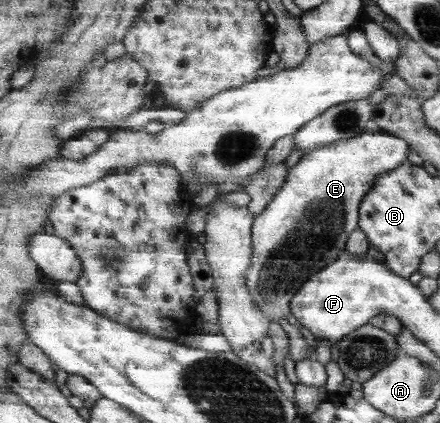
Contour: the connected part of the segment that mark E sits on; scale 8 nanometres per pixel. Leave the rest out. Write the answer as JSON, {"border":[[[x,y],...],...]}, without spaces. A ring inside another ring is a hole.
{"border":[[[373,128],[358,137],[310,151],[296,167],[289,169],[284,187],[253,223],[253,257],[247,271],[247,287],[254,304],[258,304],[268,318],[286,320],[294,296],[302,286],[314,274],[336,262],[338,254],[347,249],[350,234],[359,228],[363,198],[377,176],[396,170],[408,161],[408,148],[409,143],[400,136]]]}

